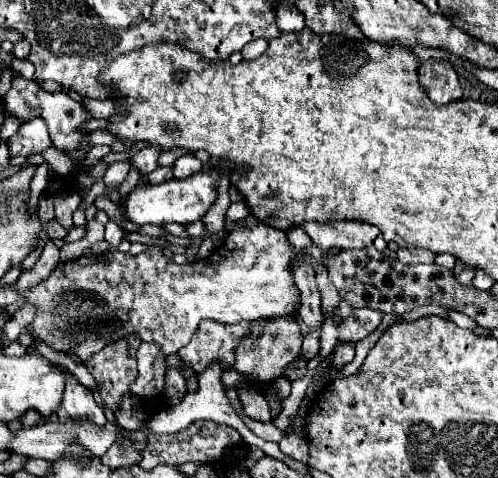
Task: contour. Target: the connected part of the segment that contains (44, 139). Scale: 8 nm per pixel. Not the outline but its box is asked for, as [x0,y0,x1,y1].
[8,118,54,156]

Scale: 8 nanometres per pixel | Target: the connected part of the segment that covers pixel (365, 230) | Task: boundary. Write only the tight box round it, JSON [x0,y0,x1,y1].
[302,222,386,250]

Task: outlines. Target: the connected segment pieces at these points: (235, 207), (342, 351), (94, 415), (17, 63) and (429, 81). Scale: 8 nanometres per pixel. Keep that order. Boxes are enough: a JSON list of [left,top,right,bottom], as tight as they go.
[[226,202,250,221],[332,344,354,368],[62,380,106,428],[12,57,35,79],[419,60,462,104]]

